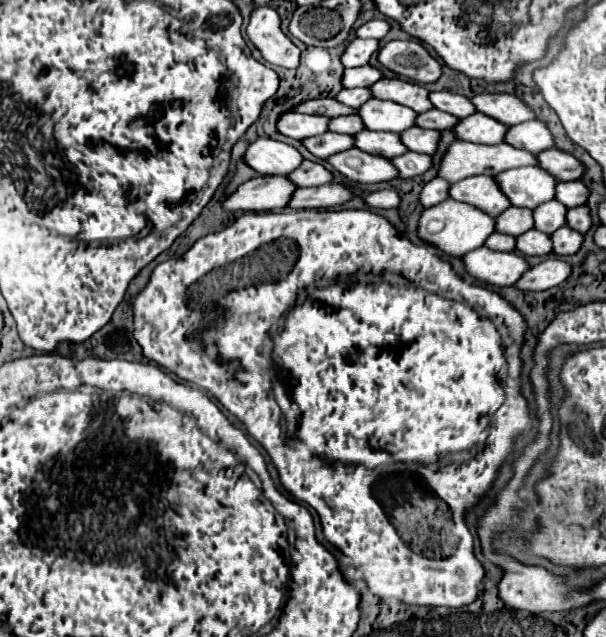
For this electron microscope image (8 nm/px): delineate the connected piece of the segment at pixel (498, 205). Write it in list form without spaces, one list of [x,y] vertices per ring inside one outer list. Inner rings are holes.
[[[488,175],[466,177],[464,181],[452,183],[448,195],[454,201],[476,205],[480,211],[490,213],[490,217],[496,217],[506,207],[510,207],[510,201],[504,197],[504,193],[500,193],[500,187],[496,185],[494,177]]]

